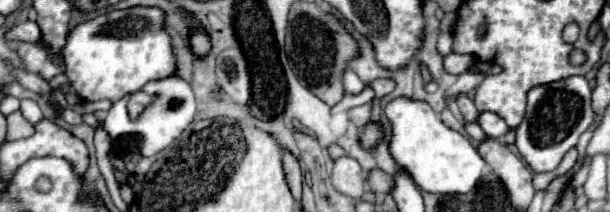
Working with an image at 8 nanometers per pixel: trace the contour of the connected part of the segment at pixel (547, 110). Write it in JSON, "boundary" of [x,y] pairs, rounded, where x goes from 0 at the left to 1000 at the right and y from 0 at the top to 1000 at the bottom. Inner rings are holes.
{"boundary":[[[933,358],[890,406],[874,406],[864,434],[864,519],[854,585],[844,604],[848,660],[844,689],[877,821],[907,811],[926,717],[939,698],[949,642],[972,575],[969,519],[969,415],[959,358]]]}

